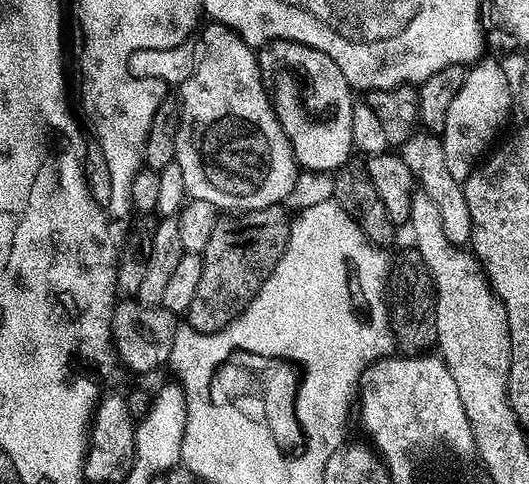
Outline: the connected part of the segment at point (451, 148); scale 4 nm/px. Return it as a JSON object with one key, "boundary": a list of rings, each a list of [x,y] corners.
{"boundary":[[[489,56],[476,61],[467,71],[465,84],[453,98],[453,103],[449,106],[449,113],[446,124],[441,133],[443,149],[445,150],[445,166],[448,167],[449,174],[454,179],[463,183],[471,176],[478,167],[480,160],[488,153],[489,144],[492,142],[499,128],[504,124],[509,110],[513,108],[513,93],[507,84],[507,79],[498,59],[491,59]]]}

